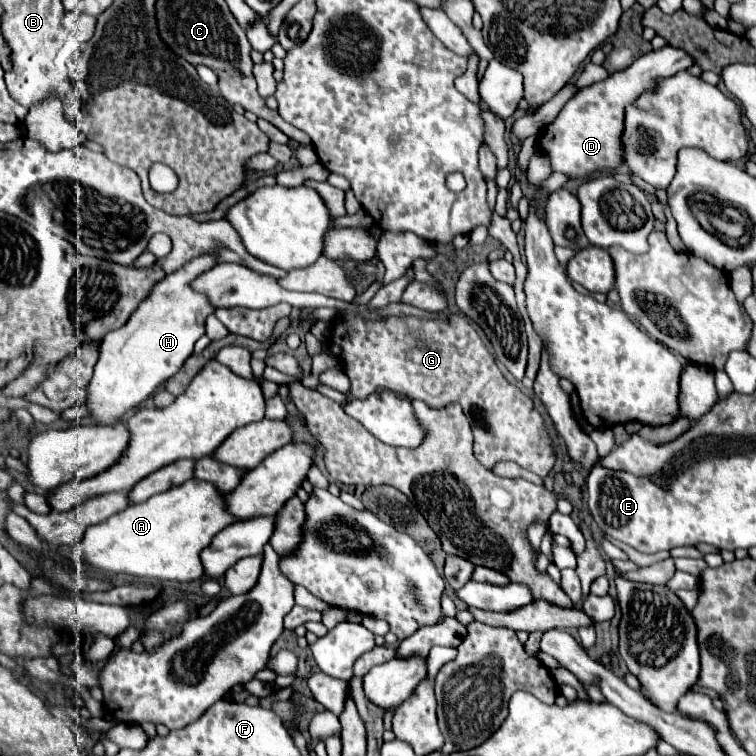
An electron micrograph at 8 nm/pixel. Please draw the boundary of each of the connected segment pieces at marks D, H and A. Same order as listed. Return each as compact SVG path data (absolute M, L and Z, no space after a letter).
M662 47L658 51L650 51L636 59L626 71L610 75L606 81L600 81L584 91L578 91L564 107L554 125L544 129L544 137L540 137L540 149L550 155L552 169L566 173L570 177L586 177L596 171L614 171L622 165L622 127L624 127L624 107L644 91L654 89L656 77L670 77L682 69L694 65L694 59L676 47Z
M216 253L190 259L186 265L160 279L152 287L148 301L142 301L136 313L132 313L120 329L114 329L104 337L100 357L94 367L94 377L86 389L90 419L102 425L120 423L120 417L126 411L148 399L168 377L180 371L184 361L192 355L194 343L204 335L206 317L216 309L210 305L208 297L194 291L190 283L216 265Z
M192 477L184 485L174 485L90 527L78 545L78 555L84 563L102 571L188 583L204 575L200 551L210 545L216 533L236 521L242 519L228 511L224 493L214 483Z

